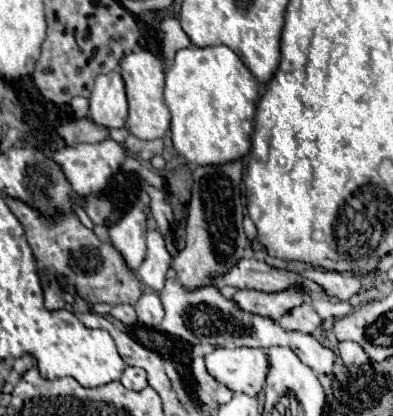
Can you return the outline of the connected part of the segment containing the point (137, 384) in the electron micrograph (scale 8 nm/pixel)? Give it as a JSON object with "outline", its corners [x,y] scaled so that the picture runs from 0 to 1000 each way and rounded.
{"outline":[[[326,880],[326,885],[316,889],[305,918],[316,923],[316,933],[346,938],[346,942],[356,942],[356,938],[366,938],[366,933],[377,928],[377,918],[372,918],[372,894],[366,894],[361,885],[341,885],[341,880]]]}

